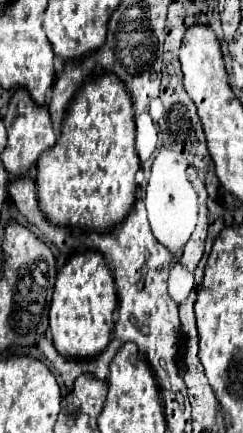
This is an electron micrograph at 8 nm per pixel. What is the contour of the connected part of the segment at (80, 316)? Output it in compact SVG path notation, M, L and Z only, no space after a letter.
M87 250L73 254L57 272L53 300L49 308L49 326L57 352L69 358L93 358L101 354L113 330L113 310L117 308L117 290L113 274L101 252Z

